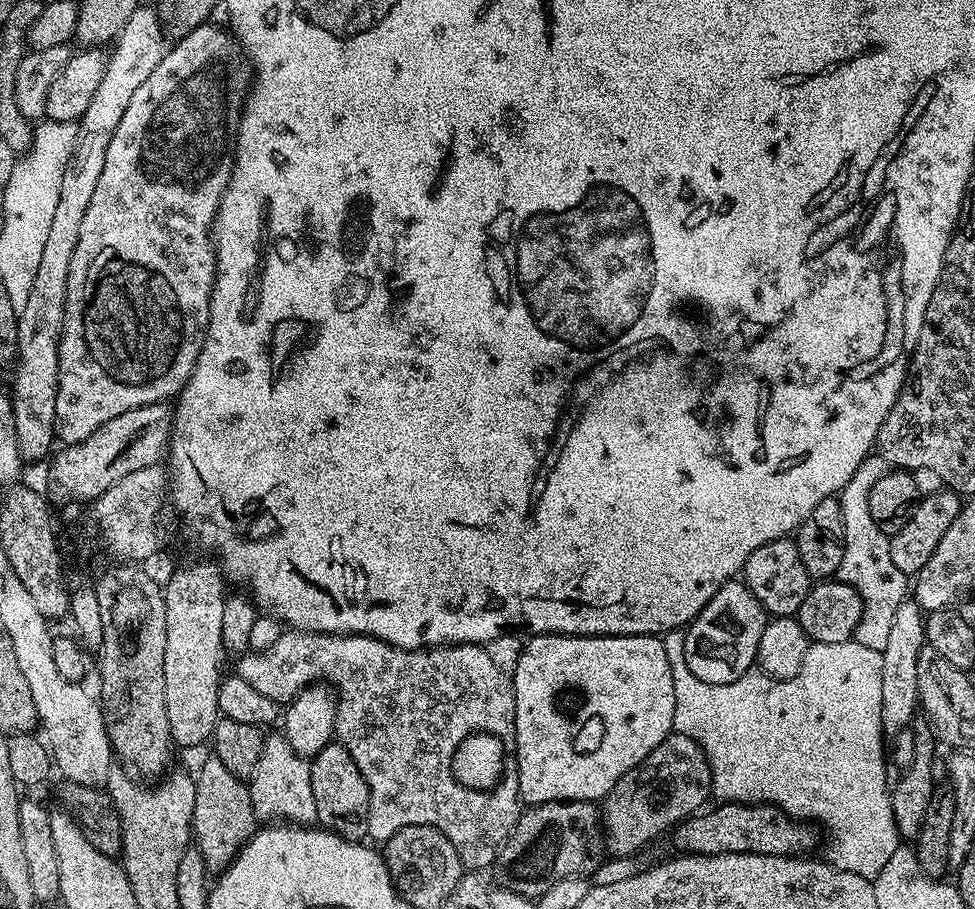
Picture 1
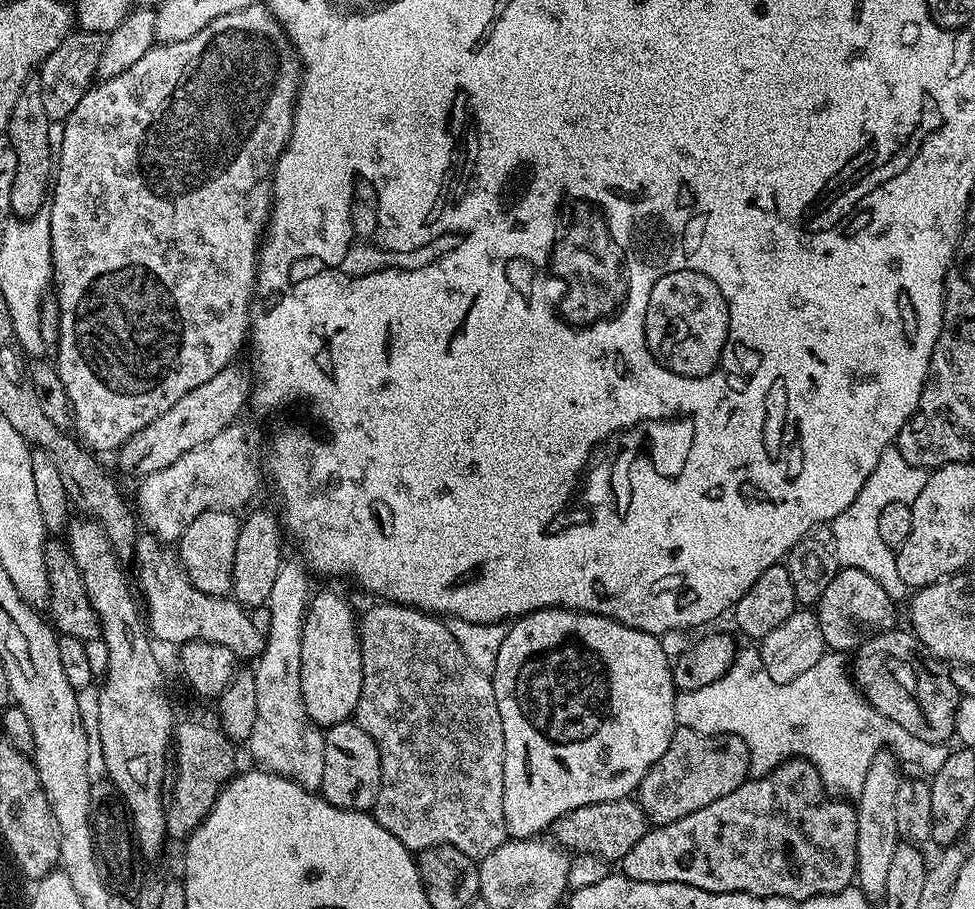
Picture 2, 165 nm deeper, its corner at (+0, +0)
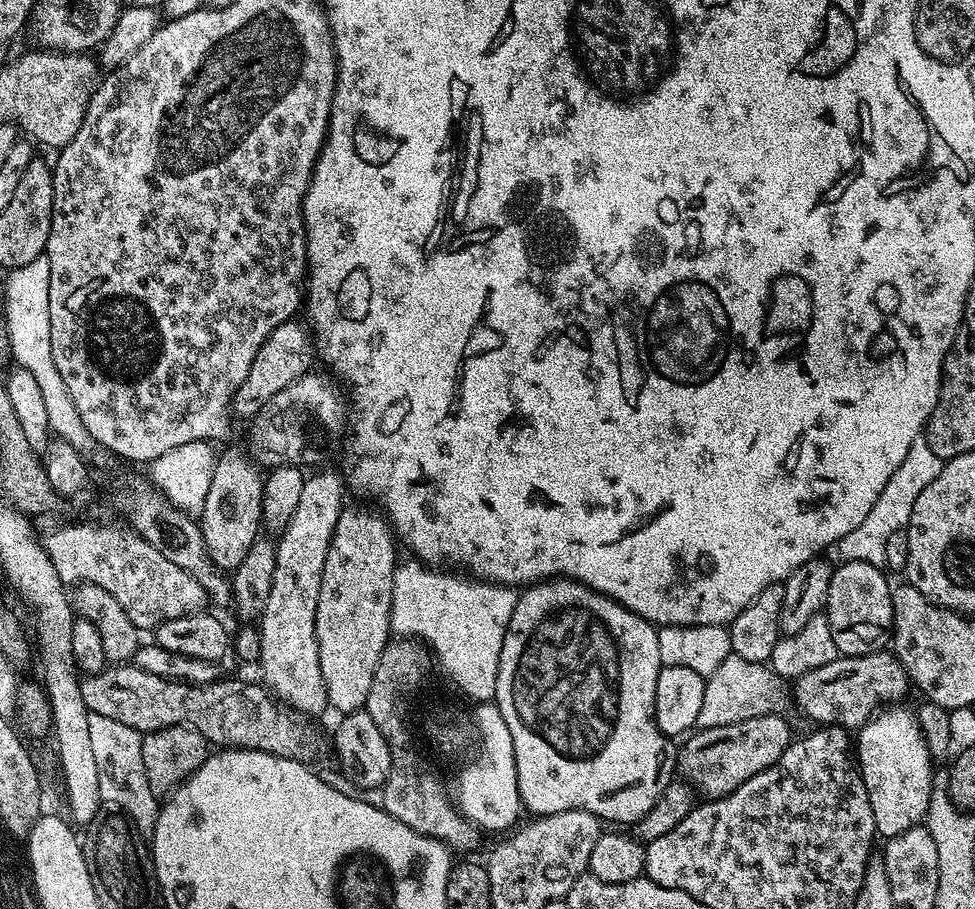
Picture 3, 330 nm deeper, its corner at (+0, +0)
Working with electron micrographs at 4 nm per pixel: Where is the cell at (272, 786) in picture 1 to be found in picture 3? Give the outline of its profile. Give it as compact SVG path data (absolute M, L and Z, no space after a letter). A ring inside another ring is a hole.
M316 472L305 479L298 506L290 522L275 541L273 586L266 599L264 612L258 619L261 654L258 661L264 675L262 684L281 705L305 717L320 716L329 707L326 682L322 682L322 666L318 666L318 634L316 611L318 590L322 586L322 566L326 566L326 550L334 538L341 508L345 507L346 484L341 473Z

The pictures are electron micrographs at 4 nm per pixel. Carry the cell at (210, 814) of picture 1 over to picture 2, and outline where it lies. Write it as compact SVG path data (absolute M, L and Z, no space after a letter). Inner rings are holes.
M188 720L174 728L174 779L166 804L168 834L174 841L187 841L192 831L210 814L224 785L232 779L236 768L236 749L219 727Z

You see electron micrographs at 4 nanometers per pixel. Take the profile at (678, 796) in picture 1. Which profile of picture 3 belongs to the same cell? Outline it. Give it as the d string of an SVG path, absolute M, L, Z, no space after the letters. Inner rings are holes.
M780 714L755 716L726 726L693 731L678 748L678 772L701 797L729 796L742 782L750 782L754 774L774 766L792 745L794 733Z

